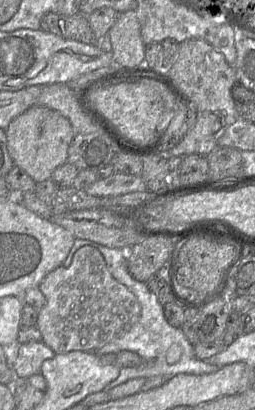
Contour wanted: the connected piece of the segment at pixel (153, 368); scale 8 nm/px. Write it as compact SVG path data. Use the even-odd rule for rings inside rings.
M75 238L69 254L63 262L64 267L69 267L74 254L81 247L88 245L98 249L104 257L108 271L115 280L126 286L138 299L141 305L141 315L136 324L121 337L109 342L98 350L98 355L131 351L137 353L144 362L138 367L122 367L119 376L112 381L107 389L114 388L128 380L153 376L175 376L179 373L207 374L218 371L216 365L198 359L194 353L194 346L187 339L180 328L171 326L164 317L163 306L157 297L148 289L146 283L136 280L128 271L126 252L128 249L110 248L88 239Z

